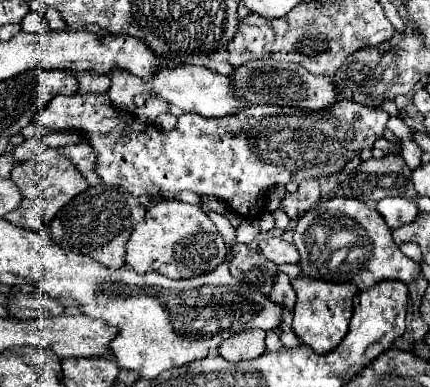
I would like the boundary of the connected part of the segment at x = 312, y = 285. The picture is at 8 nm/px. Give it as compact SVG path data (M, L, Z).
M298 277L292 281L292 287L298 295L294 305L294 333L298 339L312 347L316 353L324 355L330 353L346 335L348 321L352 317L352 299L358 293L354 283L326 283L326 281L312 281L306 277Z

